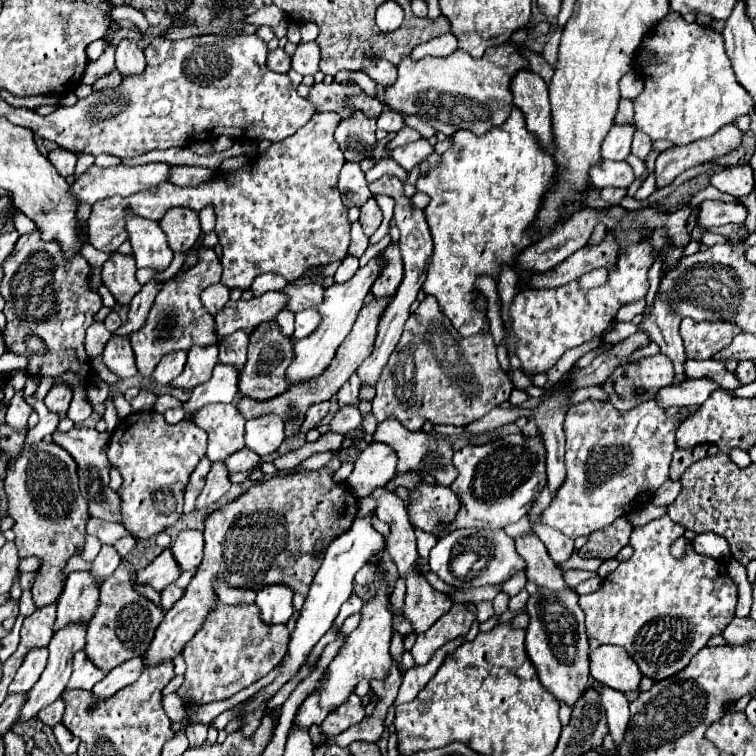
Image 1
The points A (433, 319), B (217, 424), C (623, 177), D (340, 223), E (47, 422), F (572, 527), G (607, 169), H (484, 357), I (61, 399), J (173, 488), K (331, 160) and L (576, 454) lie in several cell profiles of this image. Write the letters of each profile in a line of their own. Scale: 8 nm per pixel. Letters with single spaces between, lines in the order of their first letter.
A H
B
C G
D K
E
F L
I
J

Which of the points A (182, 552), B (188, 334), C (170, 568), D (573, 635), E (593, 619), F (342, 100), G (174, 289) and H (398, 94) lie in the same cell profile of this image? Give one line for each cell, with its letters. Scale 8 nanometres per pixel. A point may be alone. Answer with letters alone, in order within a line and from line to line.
A
B G
C
D
E
F
H

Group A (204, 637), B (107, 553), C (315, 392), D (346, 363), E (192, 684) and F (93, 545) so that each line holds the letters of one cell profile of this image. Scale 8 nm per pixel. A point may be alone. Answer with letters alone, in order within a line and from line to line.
A E
B
C D
F

